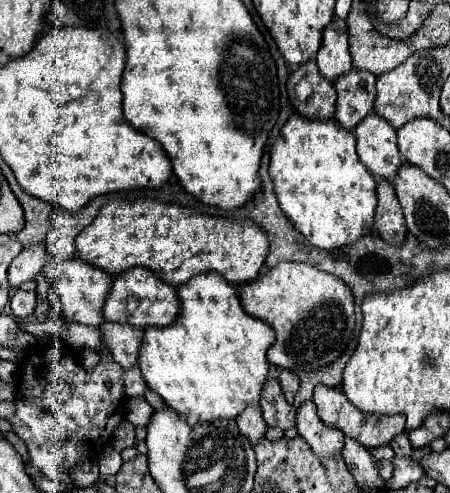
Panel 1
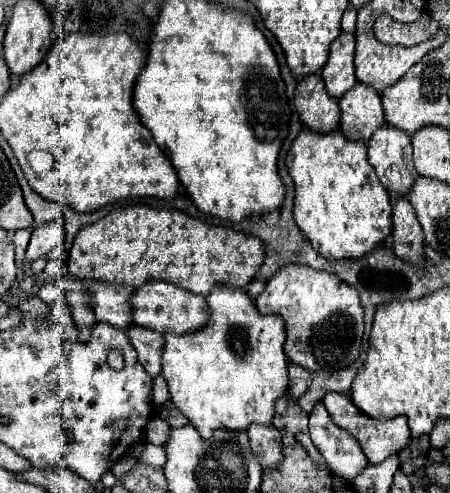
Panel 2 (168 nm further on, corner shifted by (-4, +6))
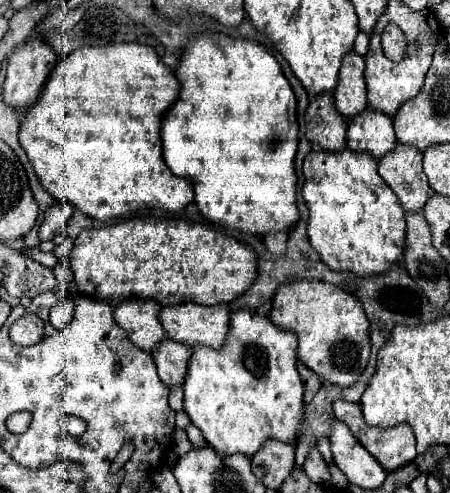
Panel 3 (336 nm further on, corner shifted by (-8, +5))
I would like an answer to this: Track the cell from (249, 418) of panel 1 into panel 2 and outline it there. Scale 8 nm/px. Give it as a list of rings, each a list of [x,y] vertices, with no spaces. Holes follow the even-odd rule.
[[[252,424],[246,432],[262,468],[274,468],[282,460],[280,430],[272,424]]]

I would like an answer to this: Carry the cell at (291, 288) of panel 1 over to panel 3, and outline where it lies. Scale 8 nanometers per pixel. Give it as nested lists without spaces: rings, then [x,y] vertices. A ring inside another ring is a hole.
[[[294,281],[280,285],[272,301],[270,321],[280,329],[290,329],[298,337],[298,359],[318,373],[322,381],[350,387],[368,365],[370,337],[368,319],[356,297],[324,281]]]

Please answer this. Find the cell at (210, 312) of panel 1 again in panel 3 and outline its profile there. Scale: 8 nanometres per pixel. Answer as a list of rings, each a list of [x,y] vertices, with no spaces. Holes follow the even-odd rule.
[[[240,309],[230,317],[230,333],[222,349],[194,347],[184,381],[184,411],[190,421],[202,431],[208,445],[218,455],[242,453],[254,457],[256,451],[270,439],[296,441],[304,429],[304,383],[296,369],[298,341],[292,331],[276,327],[268,317]]]

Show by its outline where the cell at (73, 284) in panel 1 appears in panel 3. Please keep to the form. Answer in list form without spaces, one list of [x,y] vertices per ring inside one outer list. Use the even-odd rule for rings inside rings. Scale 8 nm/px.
[[[122,301],[114,307],[116,323],[128,333],[128,339],[142,351],[152,353],[160,341],[168,339],[160,323],[160,305],[156,301]]]

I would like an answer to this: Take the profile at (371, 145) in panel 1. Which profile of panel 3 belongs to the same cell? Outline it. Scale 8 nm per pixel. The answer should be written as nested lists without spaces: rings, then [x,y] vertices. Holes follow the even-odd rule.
[[[396,145],[396,153],[378,161],[378,173],[398,195],[406,211],[420,213],[424,209],[432,191],[426,173],[422,171],[422,153],[418,149]]]

